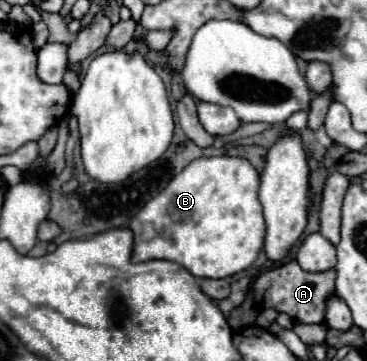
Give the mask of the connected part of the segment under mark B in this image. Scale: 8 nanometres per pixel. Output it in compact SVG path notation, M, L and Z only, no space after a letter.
M219 155L219 157L199 157L191 161L179 175L171 179L171 183L157 197L153 197L131 219L129 227L135 233L133 261L167 259L179 263L195 277L211 277L211 279L229 277L247 269L263 249L263 237L265 237L265 219L261 203L257 199L257 189L259 189L259 173L243 157Z

